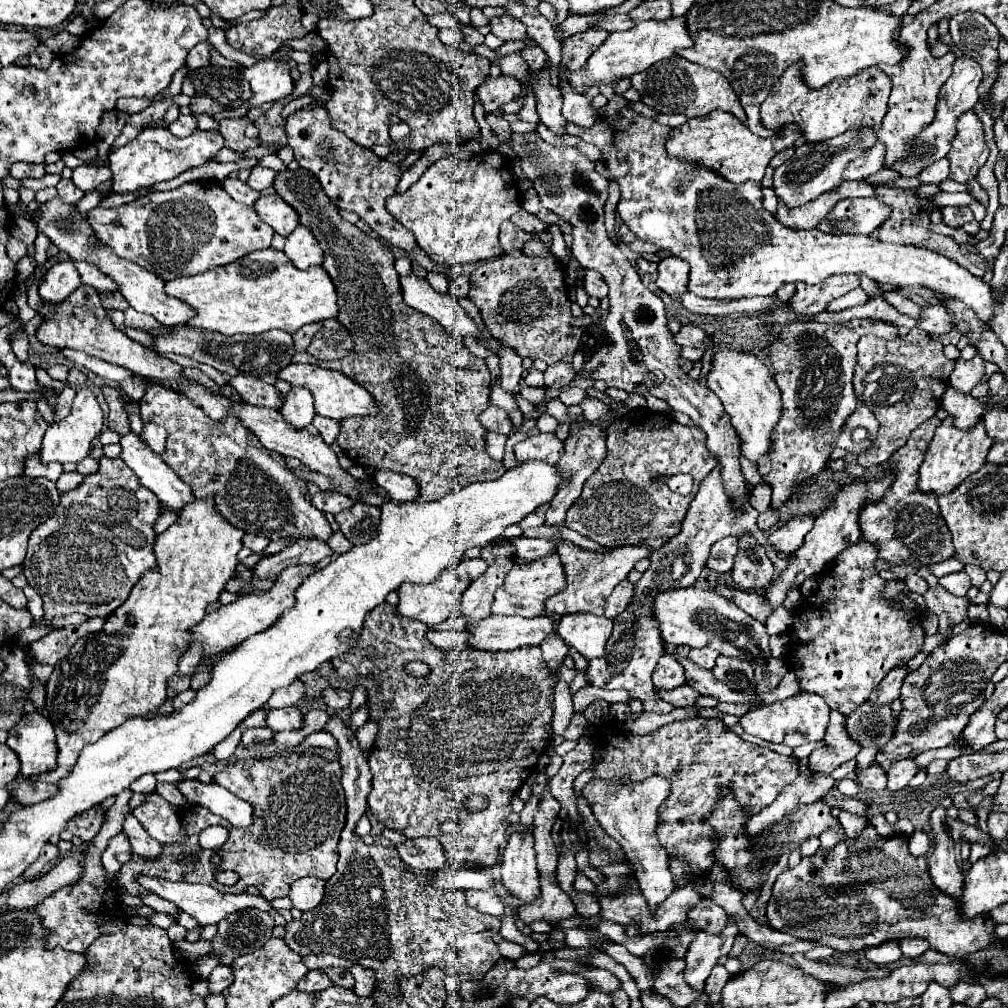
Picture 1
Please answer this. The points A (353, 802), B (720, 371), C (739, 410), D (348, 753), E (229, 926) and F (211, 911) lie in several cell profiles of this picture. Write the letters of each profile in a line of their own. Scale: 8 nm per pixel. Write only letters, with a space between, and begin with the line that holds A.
A D
B C
E
F

